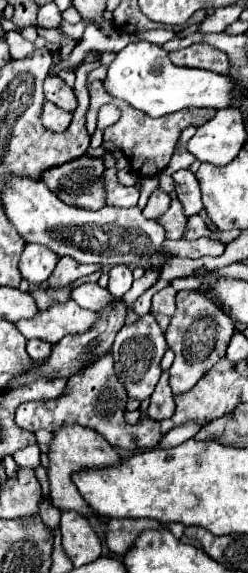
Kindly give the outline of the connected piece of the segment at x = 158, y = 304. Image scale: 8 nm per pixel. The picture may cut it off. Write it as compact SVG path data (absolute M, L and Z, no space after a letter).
M170 285L168 287L164 287L164 289L160 289L156 295L154 295L154 299L152 299L152 313L164 313L164 315L172 315L172 301L174 301L174 297L176 297L176 293L168 293L168 289L170 289Z

